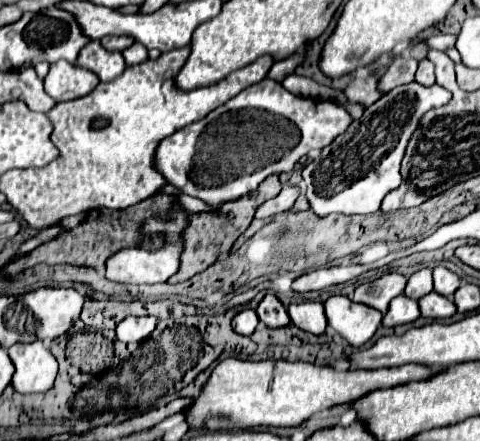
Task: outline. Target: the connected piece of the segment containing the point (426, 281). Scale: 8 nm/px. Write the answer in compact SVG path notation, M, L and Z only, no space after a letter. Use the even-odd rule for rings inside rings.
M420 269L420 271L416 271L416 273L408 279L404 293L406 293L410 299L420 299L420 297L424 297L426 293L430 293L432 289L434 289L434 285L432 285L432 269Z

